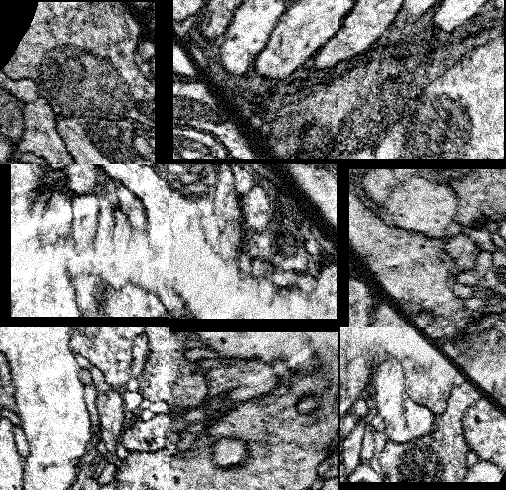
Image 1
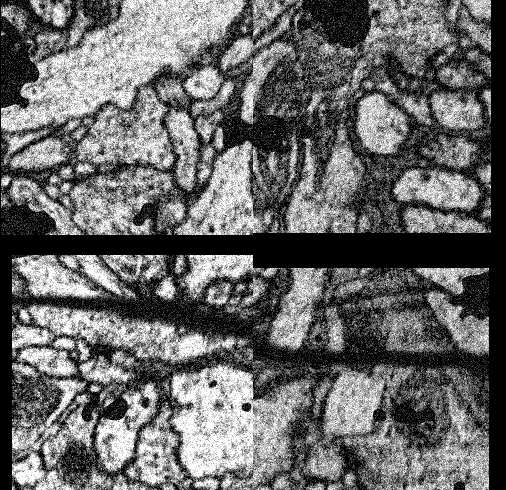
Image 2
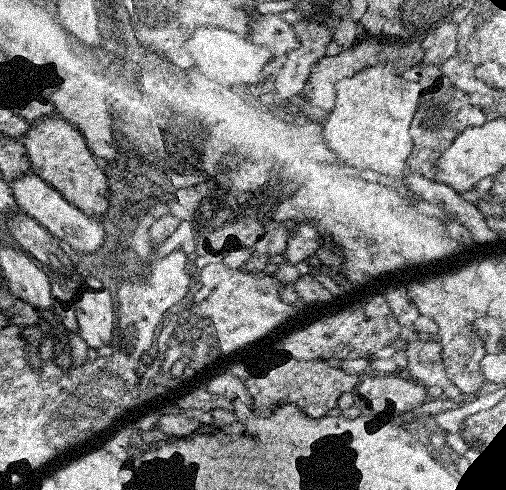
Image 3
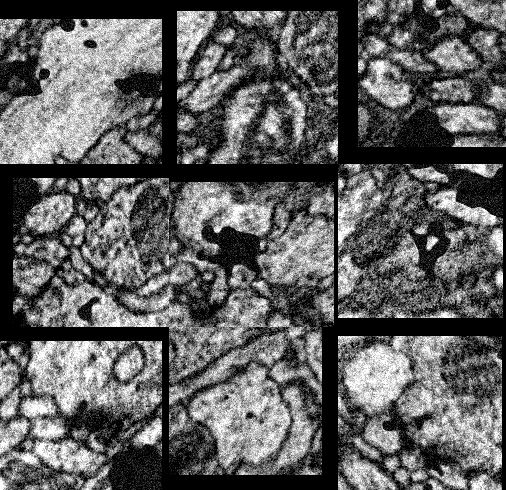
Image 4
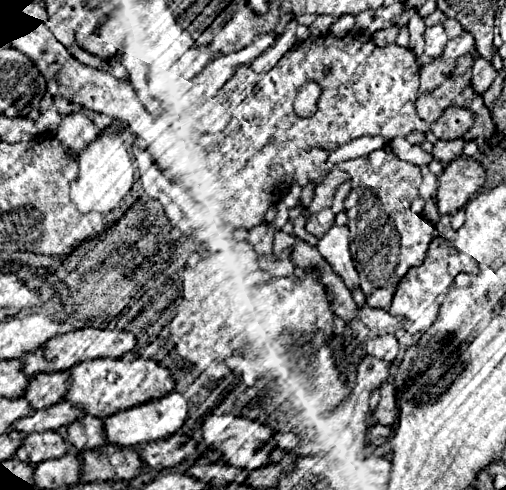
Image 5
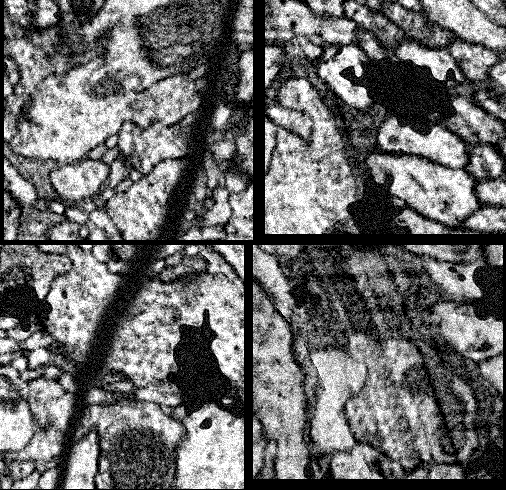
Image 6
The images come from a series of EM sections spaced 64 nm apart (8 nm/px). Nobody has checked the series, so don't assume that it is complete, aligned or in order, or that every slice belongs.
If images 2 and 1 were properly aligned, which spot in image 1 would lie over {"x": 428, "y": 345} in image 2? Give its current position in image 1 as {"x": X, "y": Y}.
{"x": 344, "y": 82}

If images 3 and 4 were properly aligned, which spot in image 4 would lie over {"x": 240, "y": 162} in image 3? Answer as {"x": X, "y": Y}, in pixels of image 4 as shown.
{"x": 324, "y": 302}

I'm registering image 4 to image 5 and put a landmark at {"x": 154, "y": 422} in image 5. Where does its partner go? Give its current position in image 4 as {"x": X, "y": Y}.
{"x": 443, "y": 114}

